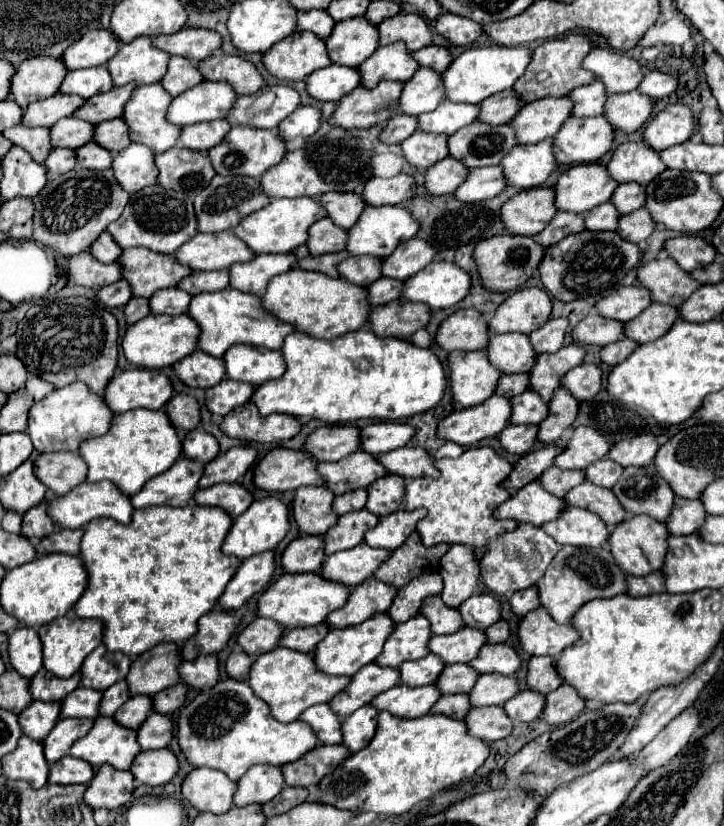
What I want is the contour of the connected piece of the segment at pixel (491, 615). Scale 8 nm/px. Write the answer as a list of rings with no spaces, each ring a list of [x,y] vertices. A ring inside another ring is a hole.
[[[491,594],[471,596],[459,606],[459,612],[467,626],[473,626],[479,630],[487,630],[491,624],[501,620],[501,604]]]

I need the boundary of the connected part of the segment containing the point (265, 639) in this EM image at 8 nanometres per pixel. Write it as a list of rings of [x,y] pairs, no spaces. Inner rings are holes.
[[[257,618],[239,634],[237,642],[249,656],[257,658],[257,656],[273,650],[279,644],[279,638],[283,636],[283,632],[285,632],[285,628],[281,624],[277,624],[275,620]]]

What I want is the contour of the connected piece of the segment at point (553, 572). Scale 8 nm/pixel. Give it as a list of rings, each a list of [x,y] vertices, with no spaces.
[[[563,546],[549,564],[543,578],[537,582],[541,606],[545,606],[561,624],[571,622],[575,612],[595,598],[613,598],[627,592],[627,574],[619,568],[609,548],[579,548]]]

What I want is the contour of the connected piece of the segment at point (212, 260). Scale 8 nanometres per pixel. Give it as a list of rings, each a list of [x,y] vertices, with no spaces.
[[[227,230],[193,236],[191,242],[179,248],[175,258],[193,270],[227,270],[231,264],[253,260],[255,252],[247,248],[247,244],[239,240],[235,232]]]

